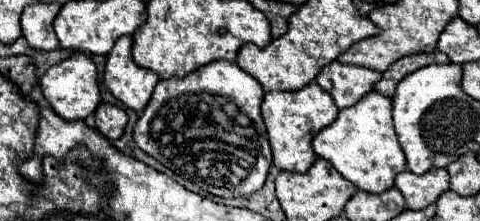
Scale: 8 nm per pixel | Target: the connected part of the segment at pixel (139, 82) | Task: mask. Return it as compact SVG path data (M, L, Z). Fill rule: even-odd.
M122 36L114 44L106 58L104 84L116 100L140 114L146 108L154 86L158 84L158 76L134 64L130 48L132 36Z

